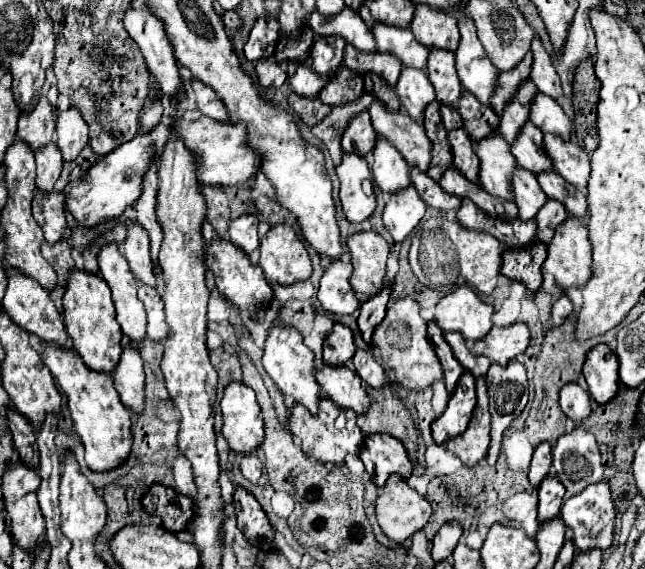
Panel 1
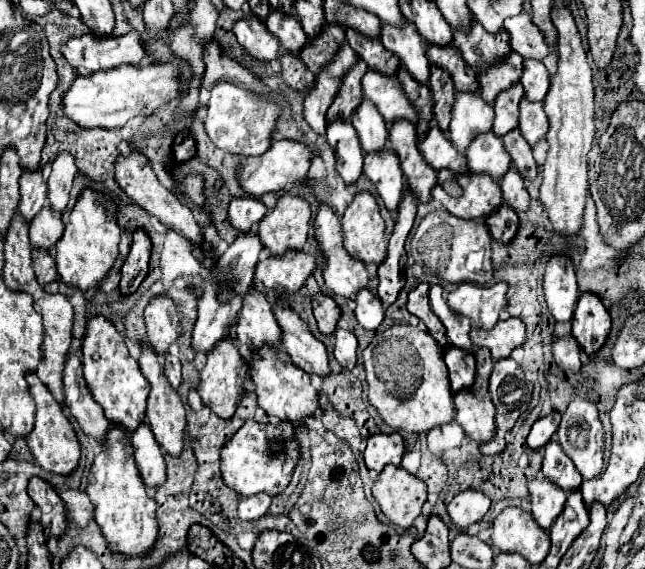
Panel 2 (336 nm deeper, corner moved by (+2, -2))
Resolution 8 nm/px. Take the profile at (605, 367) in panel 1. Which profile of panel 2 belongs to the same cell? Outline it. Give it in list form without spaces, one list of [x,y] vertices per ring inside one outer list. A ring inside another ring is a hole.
[[[581,292],[573,314],[573,338],[587,354],[593,354],[605,344],[609,328],[611,318],[601,298],[593,292]]]

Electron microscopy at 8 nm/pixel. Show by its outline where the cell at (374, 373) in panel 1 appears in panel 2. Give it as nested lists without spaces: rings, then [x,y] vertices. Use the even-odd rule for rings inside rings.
[[[337,328],[333,332],[333,336],[335,336],[335,348],[333,348],[335,360],[345,370],[353,370],[355,362],[357,362],[357,338],[355,338],[355,334],[351,330]]]

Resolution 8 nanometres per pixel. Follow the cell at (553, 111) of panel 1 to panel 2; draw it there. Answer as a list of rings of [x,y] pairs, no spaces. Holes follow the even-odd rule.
[[[525,58],[523,60],[523,76],[521,84],[525,88],[525,96],[531,102],[539,102],[545,98],[549,90],[549,72],[541,60]]]

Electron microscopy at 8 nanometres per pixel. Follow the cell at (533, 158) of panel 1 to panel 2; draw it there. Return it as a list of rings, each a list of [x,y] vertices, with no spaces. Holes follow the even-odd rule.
[[[521,82],[513,84],[511,88],[503,90],[497,100],[493,102],[495,108],[495,120],[493,120],[493,132],[497,136],[507,134],[509,130],[517,128],[517,118],[519,118],[519,100],[523,96],[523,86]]]

